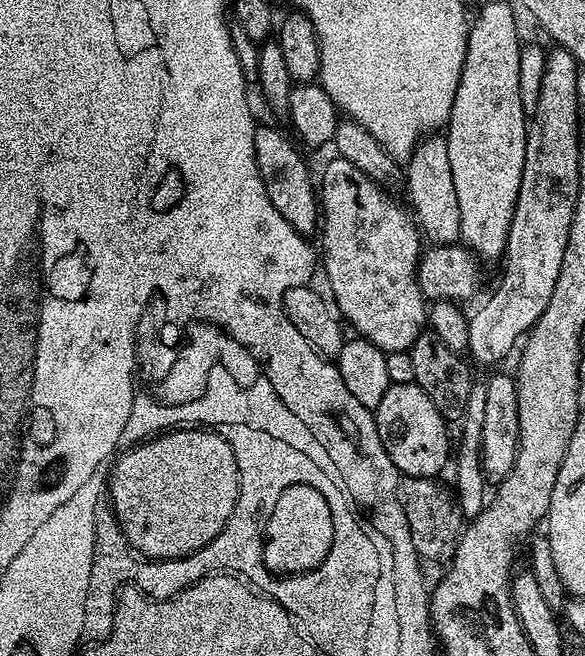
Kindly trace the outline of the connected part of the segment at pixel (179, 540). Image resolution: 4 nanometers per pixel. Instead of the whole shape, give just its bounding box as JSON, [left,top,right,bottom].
[106,432,240,560]

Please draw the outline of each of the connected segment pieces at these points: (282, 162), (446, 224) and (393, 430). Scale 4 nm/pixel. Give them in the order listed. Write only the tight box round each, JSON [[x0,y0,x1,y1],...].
[[254,127,320,236],[406,134,462,245],[374,382,450,477]]

